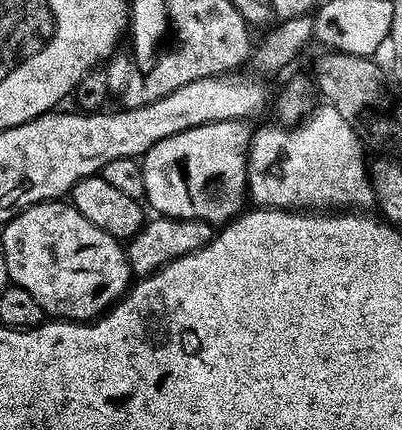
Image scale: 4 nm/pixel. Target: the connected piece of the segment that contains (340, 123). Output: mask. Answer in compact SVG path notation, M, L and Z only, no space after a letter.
M320 104L303 120L292 124L275 124L257 129L248 147L248 193L257 207L301 212L332 212L337 208L368 208L373 205L370 170L364 166L364 150L356 129L333 106Z

